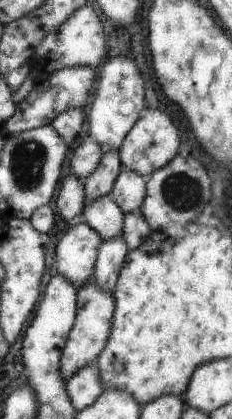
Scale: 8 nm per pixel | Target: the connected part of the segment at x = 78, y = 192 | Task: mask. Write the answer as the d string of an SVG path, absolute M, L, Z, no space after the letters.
M69 173L61 184L56 200L61 218L68 225L73 225L81 216L85 205L84 181Z

